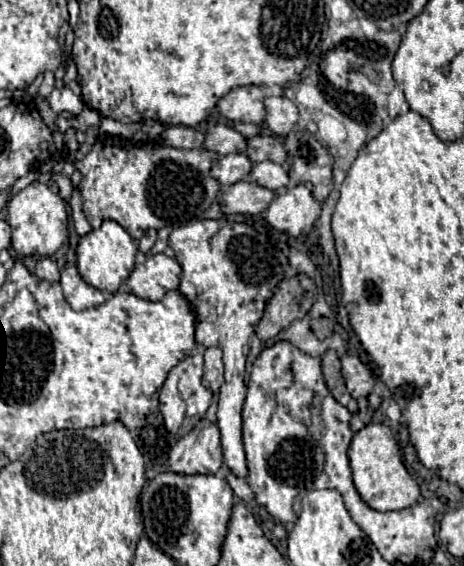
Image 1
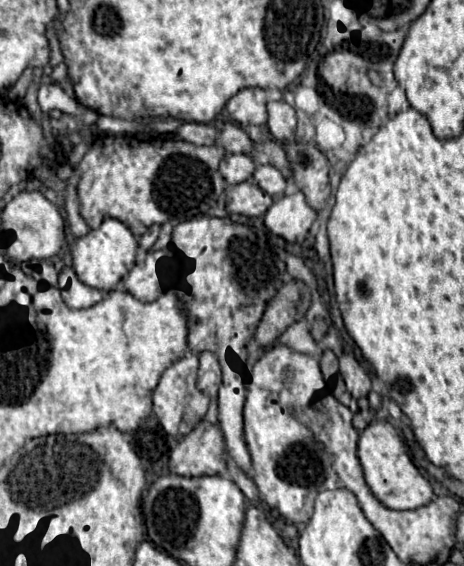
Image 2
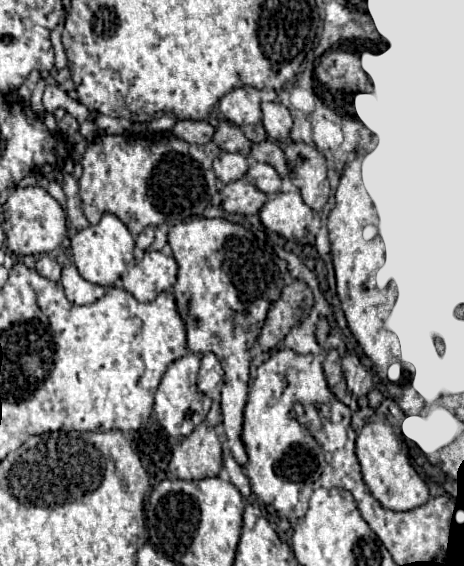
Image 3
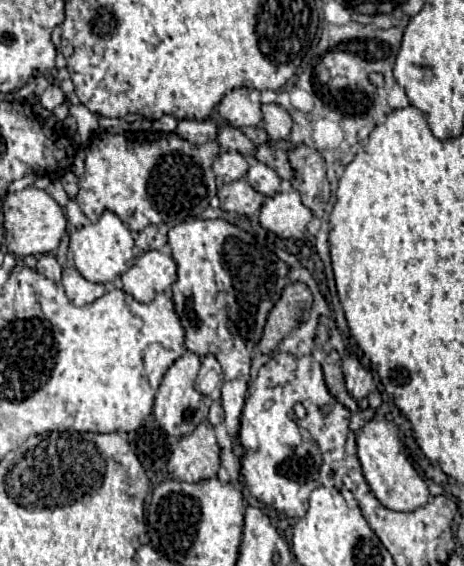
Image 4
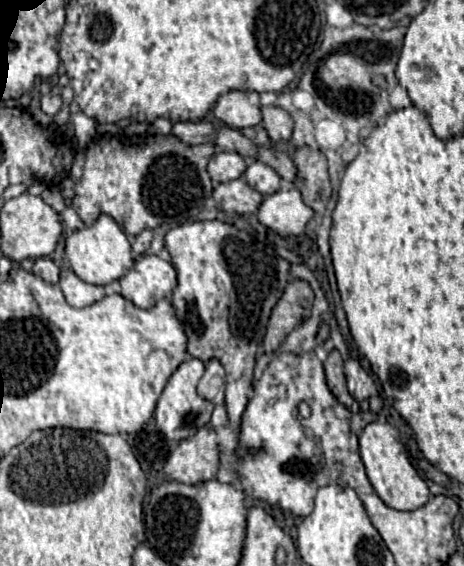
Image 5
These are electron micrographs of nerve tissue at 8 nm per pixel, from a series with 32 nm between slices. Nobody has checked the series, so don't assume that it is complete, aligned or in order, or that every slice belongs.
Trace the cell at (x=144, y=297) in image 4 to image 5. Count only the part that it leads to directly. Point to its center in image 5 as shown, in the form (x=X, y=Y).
(x=153, y=279)

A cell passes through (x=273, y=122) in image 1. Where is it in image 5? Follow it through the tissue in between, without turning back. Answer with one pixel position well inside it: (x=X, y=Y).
(x=279, y=124)

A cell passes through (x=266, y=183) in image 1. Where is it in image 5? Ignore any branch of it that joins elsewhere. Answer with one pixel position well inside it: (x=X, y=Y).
(x=263, y=179)

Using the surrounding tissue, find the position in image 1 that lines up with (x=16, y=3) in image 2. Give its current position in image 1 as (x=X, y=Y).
(x=31, y=7)

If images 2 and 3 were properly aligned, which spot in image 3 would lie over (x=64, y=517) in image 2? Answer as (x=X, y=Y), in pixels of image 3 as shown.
(x=66, y=512)

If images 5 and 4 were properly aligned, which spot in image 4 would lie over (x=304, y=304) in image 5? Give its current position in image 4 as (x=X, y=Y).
(x=302, y=307)

